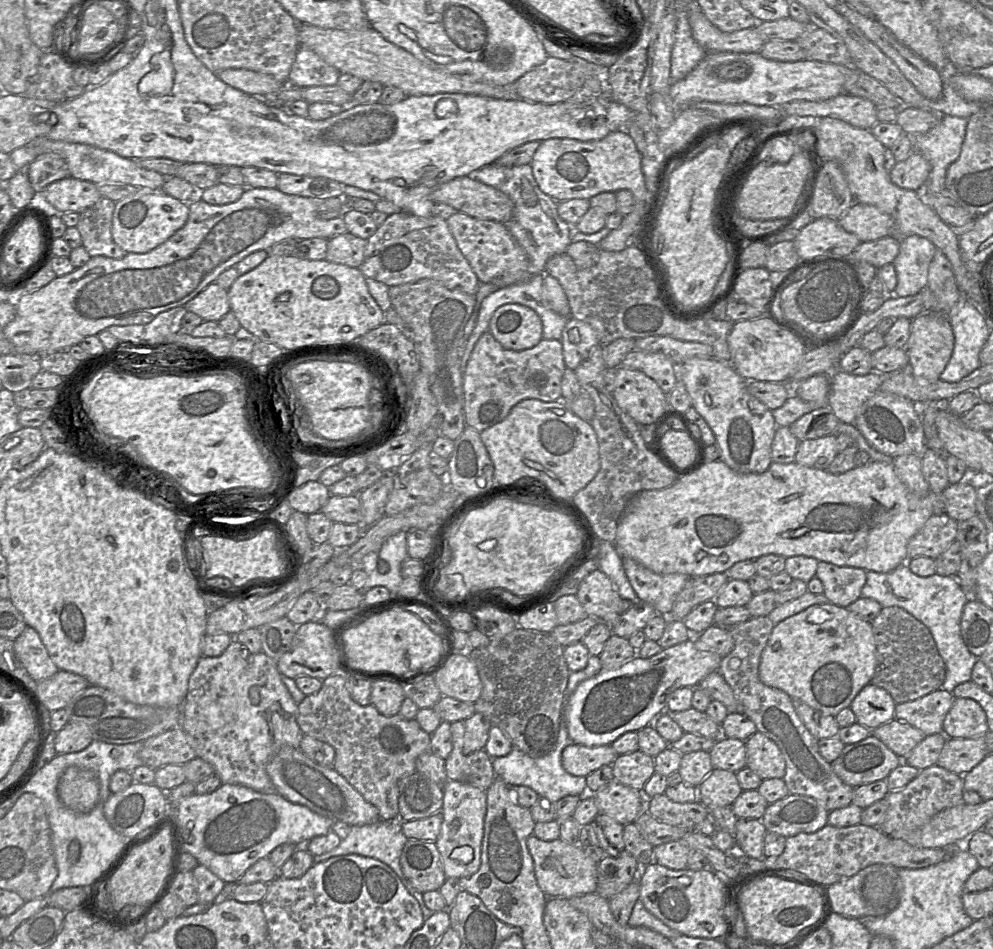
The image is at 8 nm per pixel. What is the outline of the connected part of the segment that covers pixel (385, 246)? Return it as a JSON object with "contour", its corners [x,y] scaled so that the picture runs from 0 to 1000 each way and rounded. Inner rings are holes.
{"contour":[[[405,222],[392,227],[370,252],[367,275],[362,283],[368,293],[385,297],[391,302],[433,294],[453,306],[479,311],[483,300],[448,231],[441,228],[423,229]]]}

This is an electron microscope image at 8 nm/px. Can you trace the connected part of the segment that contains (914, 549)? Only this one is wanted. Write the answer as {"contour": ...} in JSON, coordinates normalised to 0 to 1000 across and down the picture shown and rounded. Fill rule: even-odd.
{"contour":[[[953,541],[939,543],[931,554],[916,567],[913,589],[924,586],[943,589],[963,569],[965,550]]]}

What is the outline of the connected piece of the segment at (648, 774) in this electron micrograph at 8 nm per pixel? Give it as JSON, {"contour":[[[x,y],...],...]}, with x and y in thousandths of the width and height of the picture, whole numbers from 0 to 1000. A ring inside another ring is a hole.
{"contour":[[[642,790],[623,796],[616,804],[618,822],[647,835],[660,815],[659,799]]]}

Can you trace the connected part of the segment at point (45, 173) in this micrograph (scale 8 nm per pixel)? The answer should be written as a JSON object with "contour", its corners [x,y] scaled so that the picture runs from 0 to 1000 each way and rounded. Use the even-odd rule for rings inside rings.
{"contour":[[[55,161],[38,164],[25,179],[35,202],[42,202],[49,194],[70,185],[66,170]]]}

